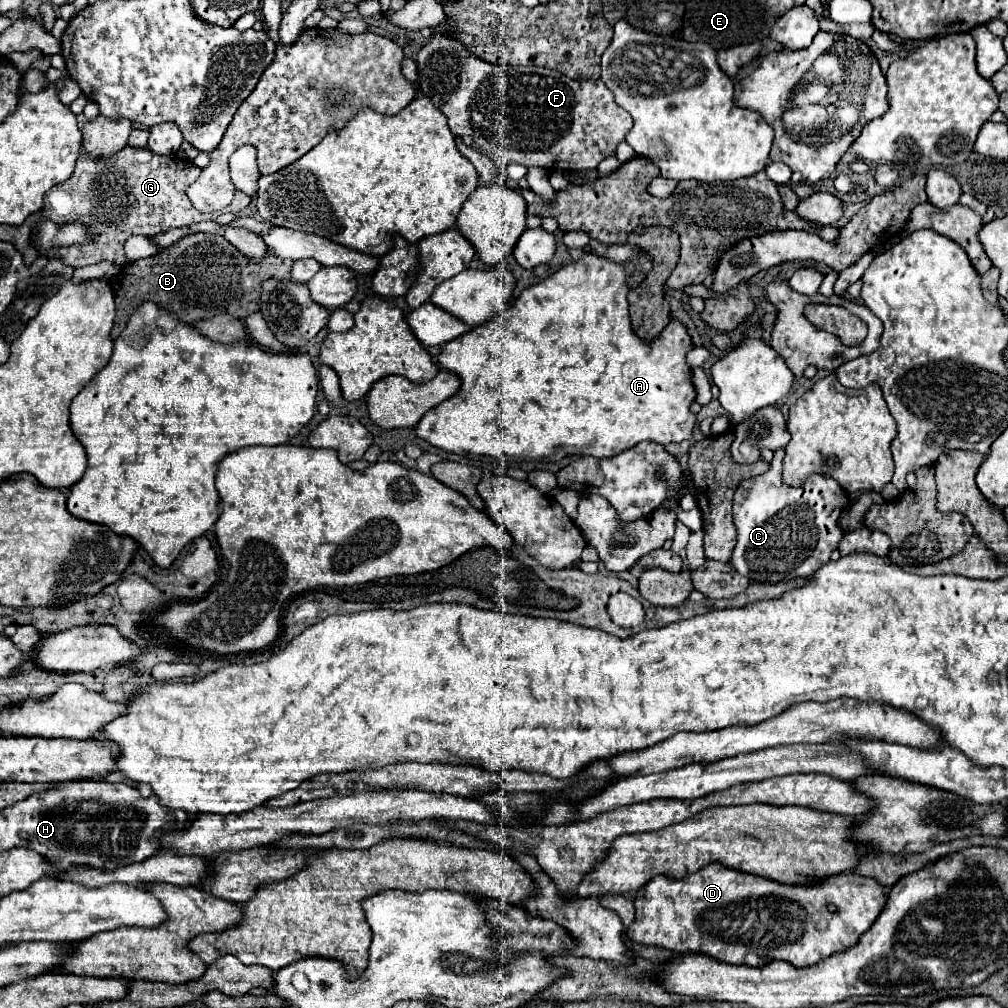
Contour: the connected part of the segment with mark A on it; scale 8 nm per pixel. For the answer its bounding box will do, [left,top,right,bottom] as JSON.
[415,253,695,467]

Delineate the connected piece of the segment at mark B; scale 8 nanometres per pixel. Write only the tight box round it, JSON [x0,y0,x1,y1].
[109,233,291,337]

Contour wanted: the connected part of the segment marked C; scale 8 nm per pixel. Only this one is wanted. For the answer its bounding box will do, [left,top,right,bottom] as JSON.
[731,449,849,583]

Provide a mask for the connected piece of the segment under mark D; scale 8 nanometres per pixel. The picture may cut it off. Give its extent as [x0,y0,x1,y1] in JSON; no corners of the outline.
[627,863,885,967]

